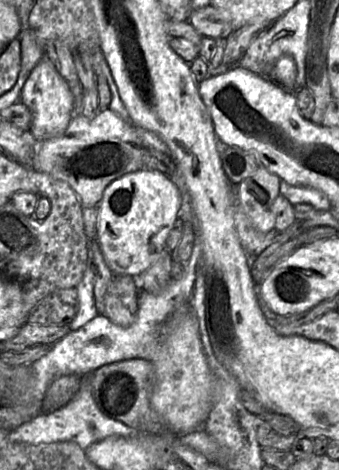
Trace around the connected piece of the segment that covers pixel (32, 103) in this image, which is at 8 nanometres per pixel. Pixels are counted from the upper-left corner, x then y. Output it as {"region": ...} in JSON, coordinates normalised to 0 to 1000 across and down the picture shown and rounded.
{"region":[[[136,119],[91,151],[62,191],[56,215],[94,240],[83,279],[112,304],[186,285],[215,247],[218,206],[206,185]]]}

